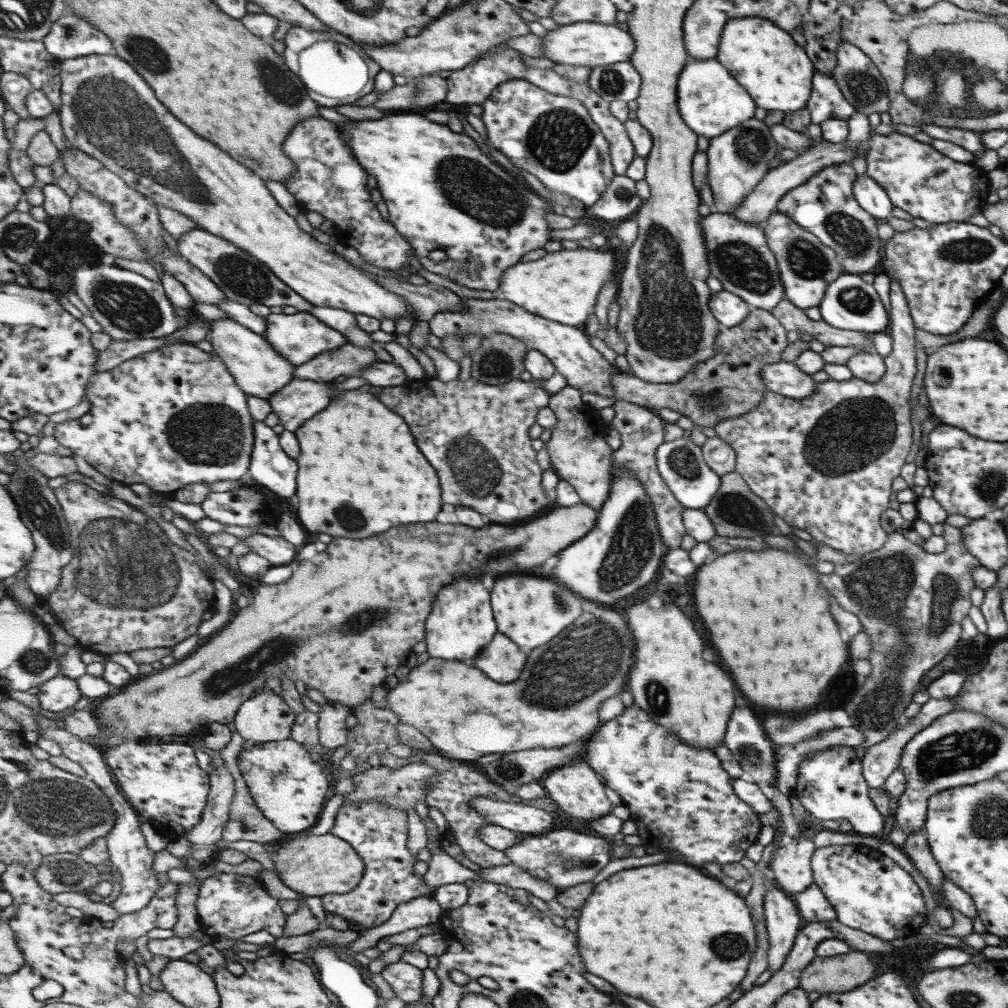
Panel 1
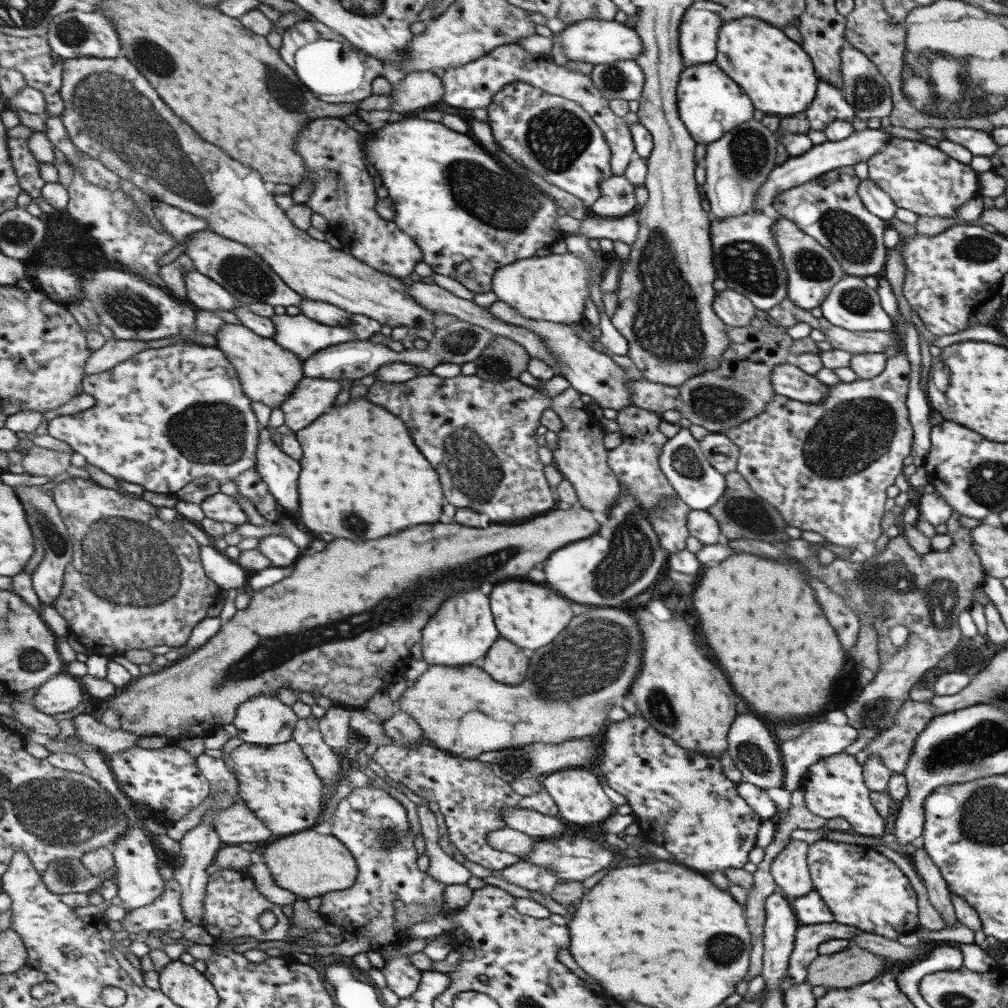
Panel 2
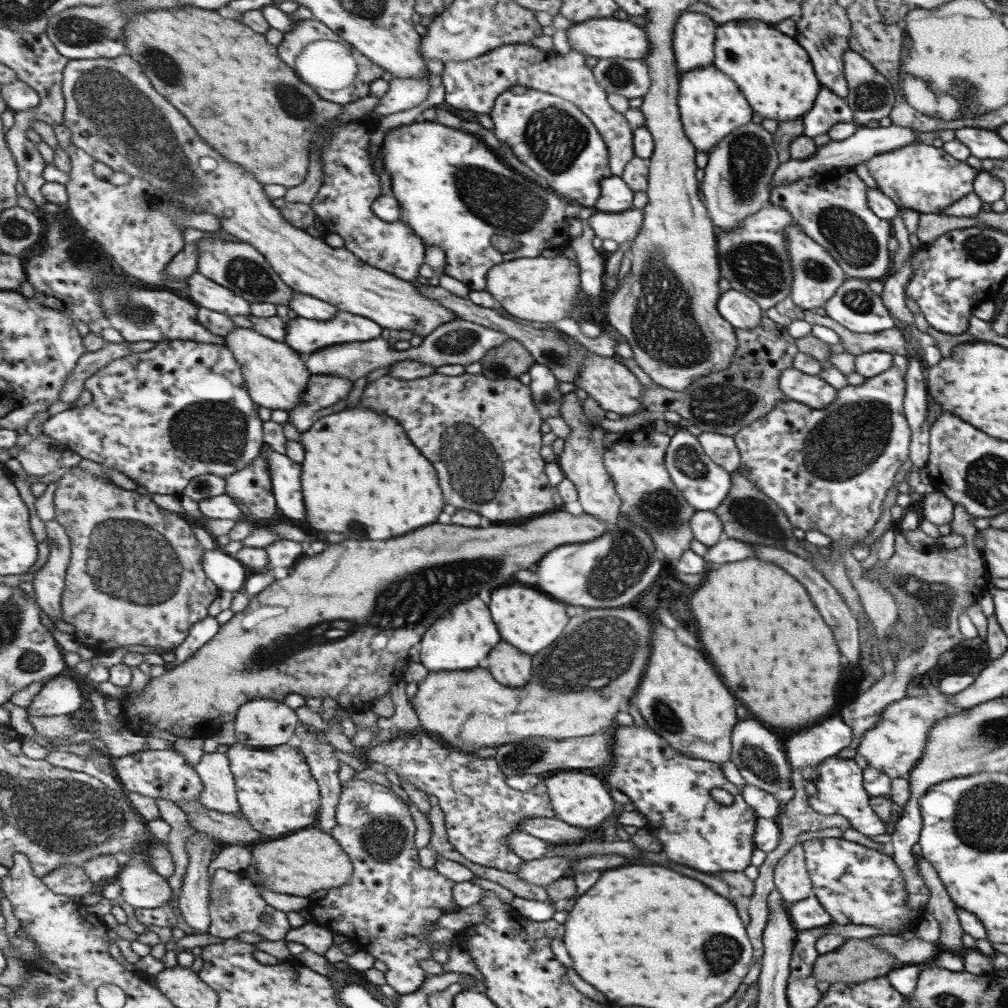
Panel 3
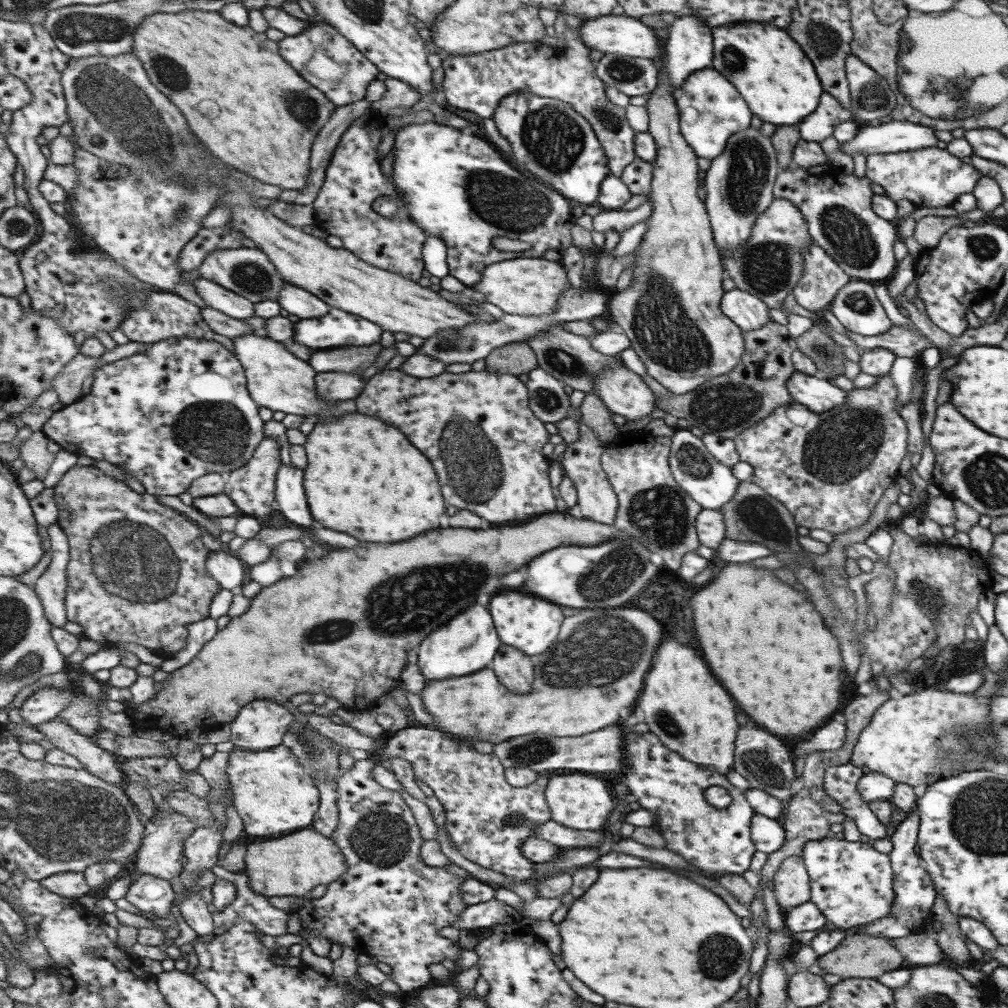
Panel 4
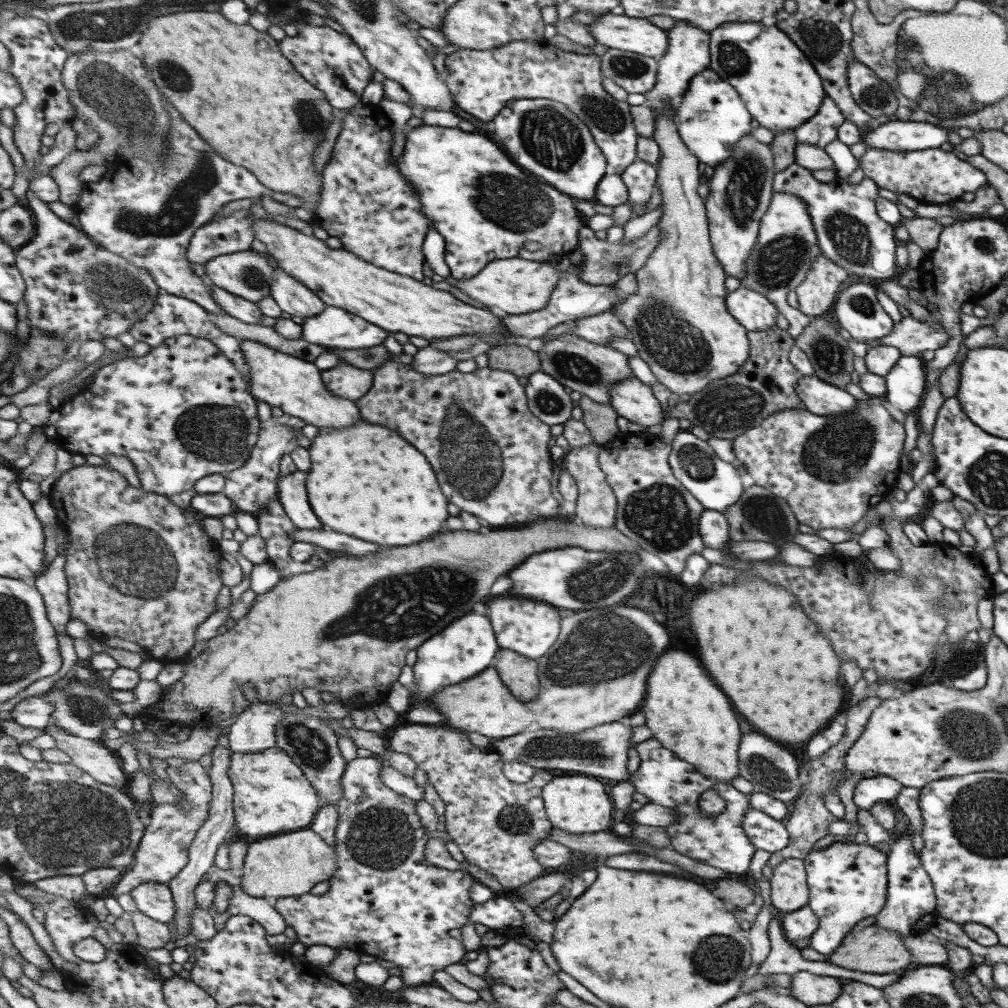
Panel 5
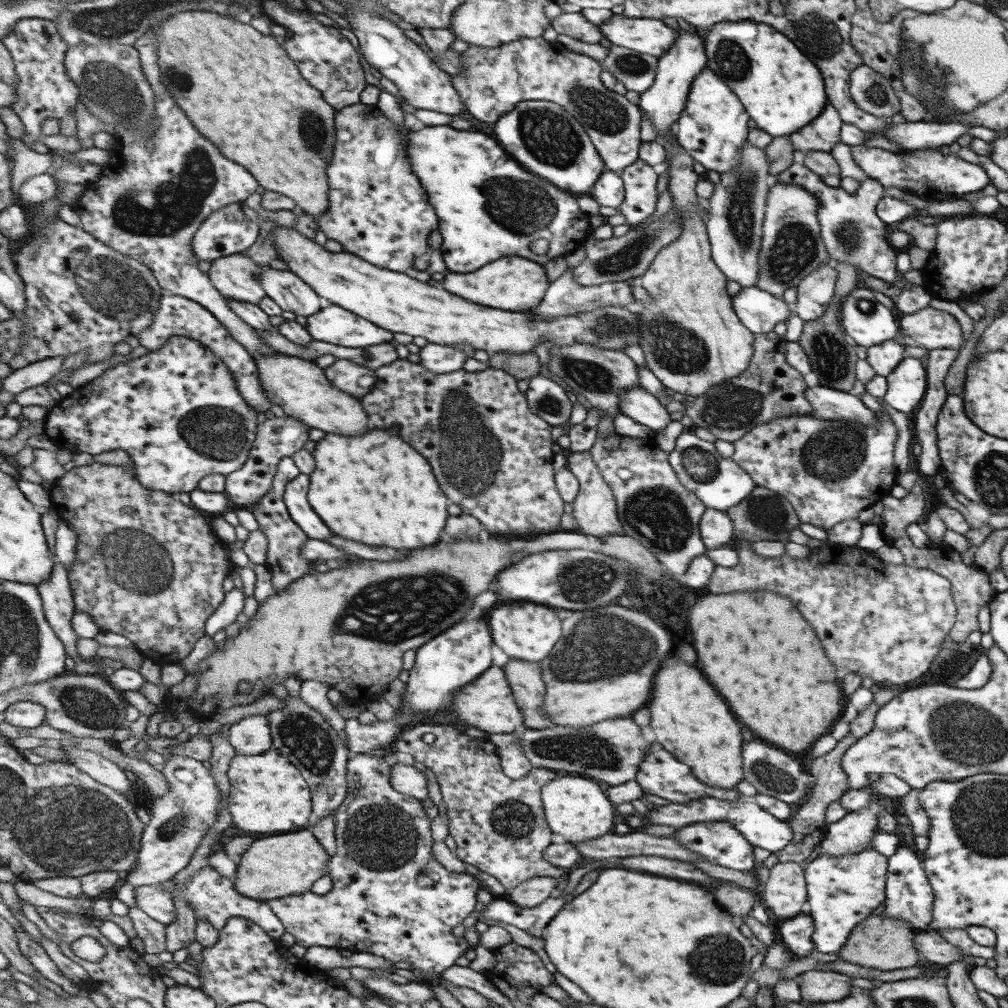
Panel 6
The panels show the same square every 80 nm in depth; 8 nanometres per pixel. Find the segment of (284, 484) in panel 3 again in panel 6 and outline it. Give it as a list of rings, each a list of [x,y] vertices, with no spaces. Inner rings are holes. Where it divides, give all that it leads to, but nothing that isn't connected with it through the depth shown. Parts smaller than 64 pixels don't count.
[[[300,473],[297,478],[287,483],[284,501],[292,519],[310,536],[311,539],[327,540],[333,532],[325,526],[324,520],[311,506],[308,499],[310,489],[309,475]]]

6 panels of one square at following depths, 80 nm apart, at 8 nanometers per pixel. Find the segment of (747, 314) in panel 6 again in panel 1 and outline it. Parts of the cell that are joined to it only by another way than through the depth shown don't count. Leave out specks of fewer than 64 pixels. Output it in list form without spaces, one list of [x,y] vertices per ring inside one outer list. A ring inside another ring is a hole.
[[[723,289],[713,293],[709,305],[717,322],[726,327],[739,324],[747,316],[750,308],[741,298]]]

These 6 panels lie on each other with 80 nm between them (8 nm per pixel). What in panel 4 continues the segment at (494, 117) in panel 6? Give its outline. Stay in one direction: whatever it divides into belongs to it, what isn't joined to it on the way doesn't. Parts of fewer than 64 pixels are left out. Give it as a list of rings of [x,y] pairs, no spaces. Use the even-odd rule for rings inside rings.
[[[566,27],[563,35],[566,49],[552,48],[541,41],[515,42],[485,53],[447,56],[441,63],[444,69],[443,93],[450,105],[473,112],[482,119],[492,119],[505,97],[521,91],[567,102],[593,125],[607,152],[611,174],[621,177],[625,168],[638,157],[638,133],[627,117],[627,107],[609,101],[607,86],[597,74],[596,63],[589,58],[591,48],[583,42],[578,27]]]

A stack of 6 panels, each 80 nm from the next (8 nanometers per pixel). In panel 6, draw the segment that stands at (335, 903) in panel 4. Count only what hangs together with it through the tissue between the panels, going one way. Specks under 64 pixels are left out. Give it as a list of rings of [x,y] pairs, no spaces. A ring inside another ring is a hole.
[[[357,753],[351,755],[348,760],[348,781],[349,794],[345,802],[333,814],[336,818],[336,838],[337,852],[332,856],[332,861],[329,863],[330,877],[335,881],[334,889],[326,895],[311,896],[308,893],[299,894],[295,896],[273,899],[268,901],[271,908],[277,913],[277,916],[283,921],[288,932],[295,938],[295,942],[306,949],[314,946],[322,946],[334,948],[337,950],[349,950],[351,953],[370,952],[377,956],[384,956],[393,962],[410,962],[412,970],[416,974],[415,982],[422,982],[426,978],[433,978],[437,974],[445,973],[447,969],[455,966],[455,962],[470,949],[467,940],[462,936],[457,937],[453,935],[453,928],[457,928],[459,924],[463,924],[465,920],[475,908],[477,908],[477,893],[483,886],[483,882],[471,874],[457,874],[451,872],[447,868],[441,866],[435,855],[433,854],[433,840],[432,836],[432,822],[425,814],[425,808],[421,804],[421,800],[413,798],[408,794],[399,792],[390,781],[392,766],[387,764],[383,756],[375,757],[369,753]]]

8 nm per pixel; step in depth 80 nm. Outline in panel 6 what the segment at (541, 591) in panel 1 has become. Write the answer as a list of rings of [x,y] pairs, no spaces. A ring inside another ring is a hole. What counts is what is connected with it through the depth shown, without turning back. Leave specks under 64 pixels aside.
[[[513,602],[497,606],[491,612],[491,626],[493,638],[497,638],[497,644],[505,650],[505,654],[527,662],[545,660],[561,638],[561,618],[557,612],[535,602]]]

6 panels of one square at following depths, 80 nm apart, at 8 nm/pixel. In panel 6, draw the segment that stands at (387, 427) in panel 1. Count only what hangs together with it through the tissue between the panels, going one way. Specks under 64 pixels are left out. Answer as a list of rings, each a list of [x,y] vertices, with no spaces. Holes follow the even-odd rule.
[[[371,430],[361,436],[341,436],[326,433],[314,450],[316,469],[310,477],[308,499],[315,512],[335,534],[367,542],[371,546],[393,546],[397,550],[415,550],[425,544],[435,544],[449,518],[449,498],[441,490],[431,464],[413,446],[399,438],[393,430]]]

